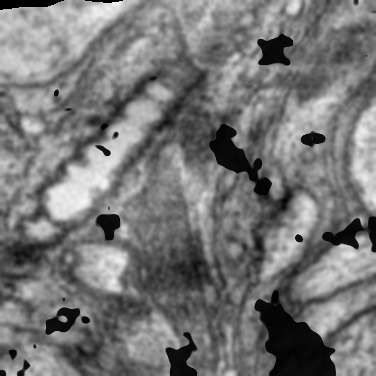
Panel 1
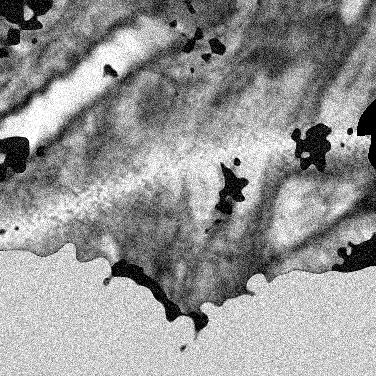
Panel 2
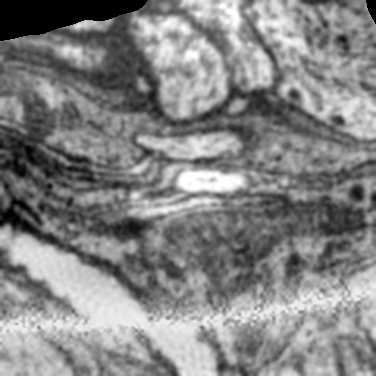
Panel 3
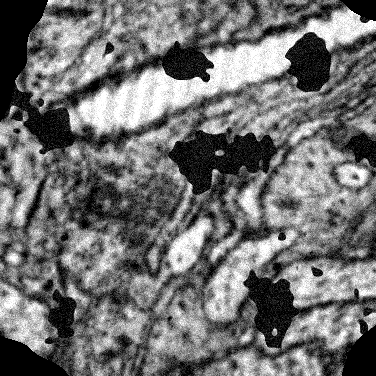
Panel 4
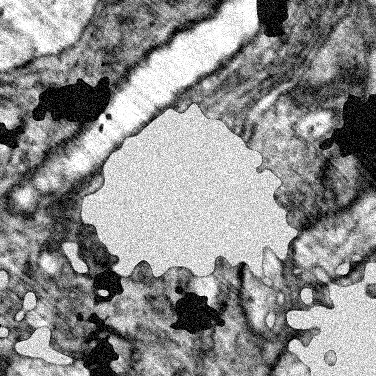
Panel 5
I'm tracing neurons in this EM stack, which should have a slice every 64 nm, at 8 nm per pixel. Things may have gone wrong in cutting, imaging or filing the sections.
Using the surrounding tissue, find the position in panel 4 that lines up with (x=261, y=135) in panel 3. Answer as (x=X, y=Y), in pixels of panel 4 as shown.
(x=216, y=316)

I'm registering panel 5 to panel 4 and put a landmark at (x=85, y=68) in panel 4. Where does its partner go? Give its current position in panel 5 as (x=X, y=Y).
(x=29, y=143)

